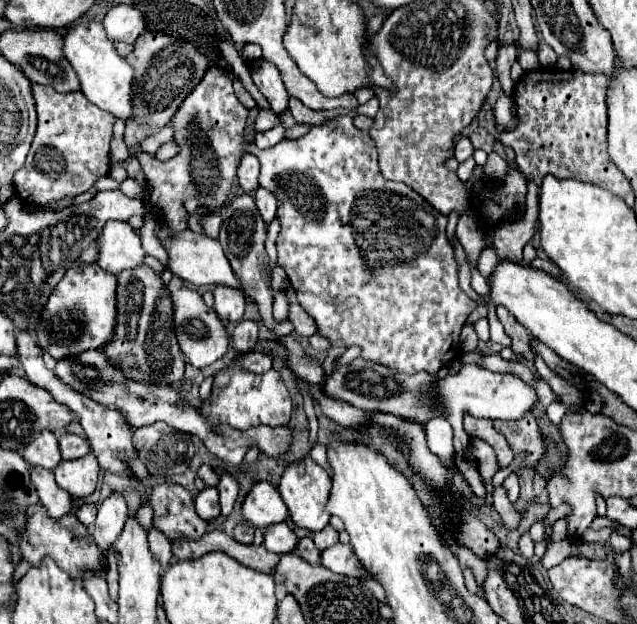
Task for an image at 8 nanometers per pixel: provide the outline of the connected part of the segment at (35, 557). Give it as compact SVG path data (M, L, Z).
M32 505L28 509L28 525L20 537L20 549L26 561L32 565L40 565L44 557L52 557L56 565L60 565L72 579L82 579L84 571L106 571L104 557L96 547L96 541L90 535L88 527L84 527L76 515L64 515L62 519L52 519L42 505Z

